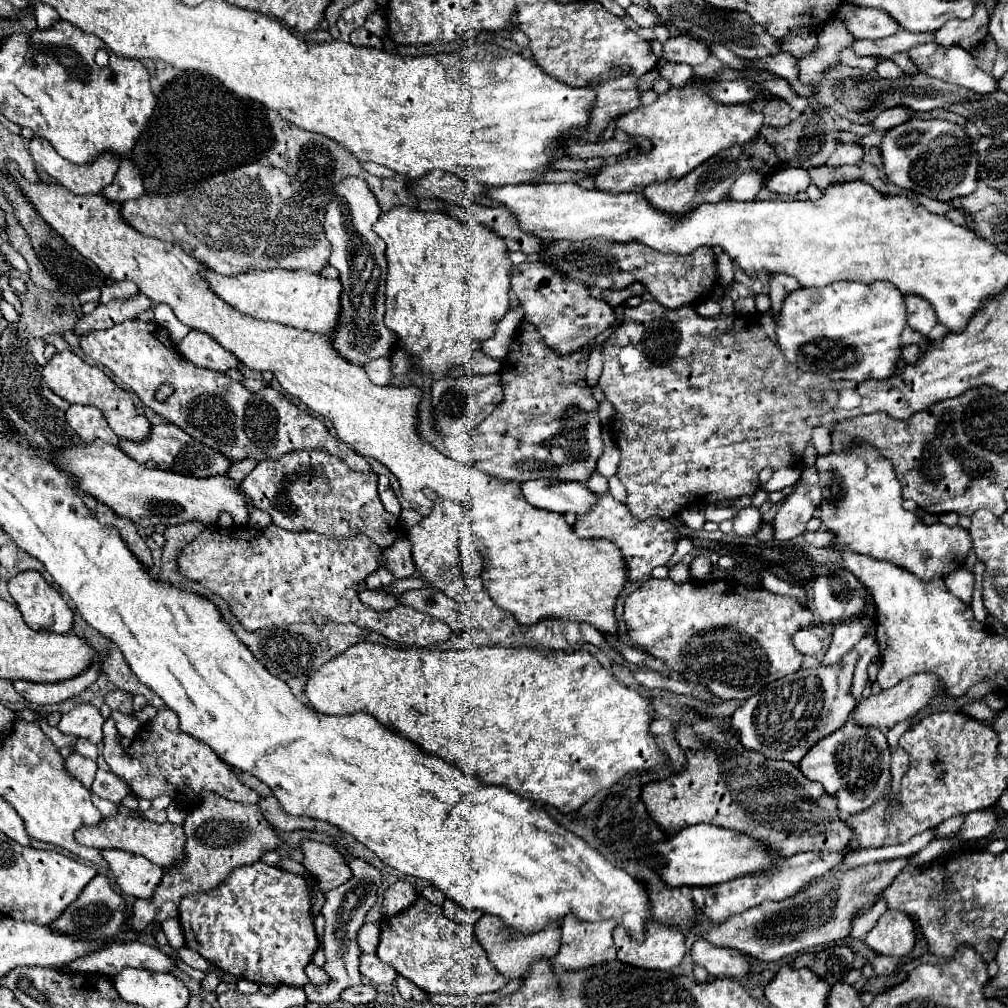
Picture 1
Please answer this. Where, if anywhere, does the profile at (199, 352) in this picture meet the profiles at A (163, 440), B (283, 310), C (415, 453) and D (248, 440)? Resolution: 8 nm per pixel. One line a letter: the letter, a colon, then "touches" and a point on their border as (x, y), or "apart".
A: apart
B: apart
C: touches (218, 343)
D: touches (197, 365)

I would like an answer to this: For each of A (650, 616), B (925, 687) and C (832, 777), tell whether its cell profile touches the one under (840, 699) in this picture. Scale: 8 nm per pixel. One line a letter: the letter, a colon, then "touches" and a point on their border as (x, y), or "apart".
A: touches (771, 682)
B: touches (852, 710)
C: touches (820, 739)

